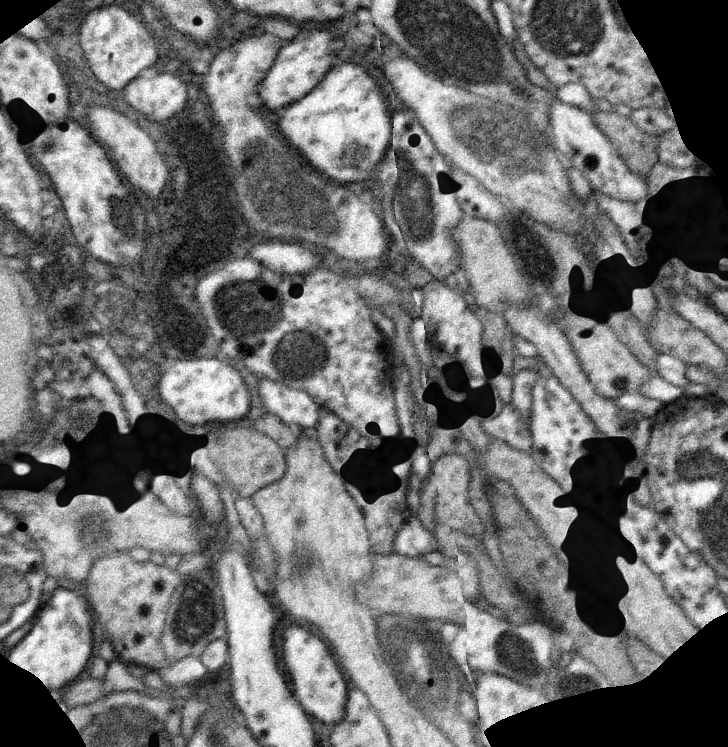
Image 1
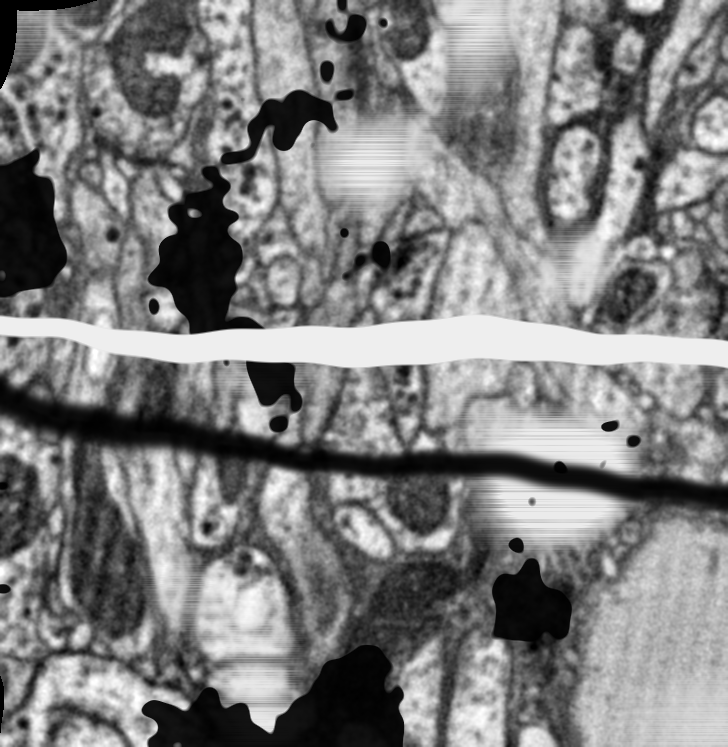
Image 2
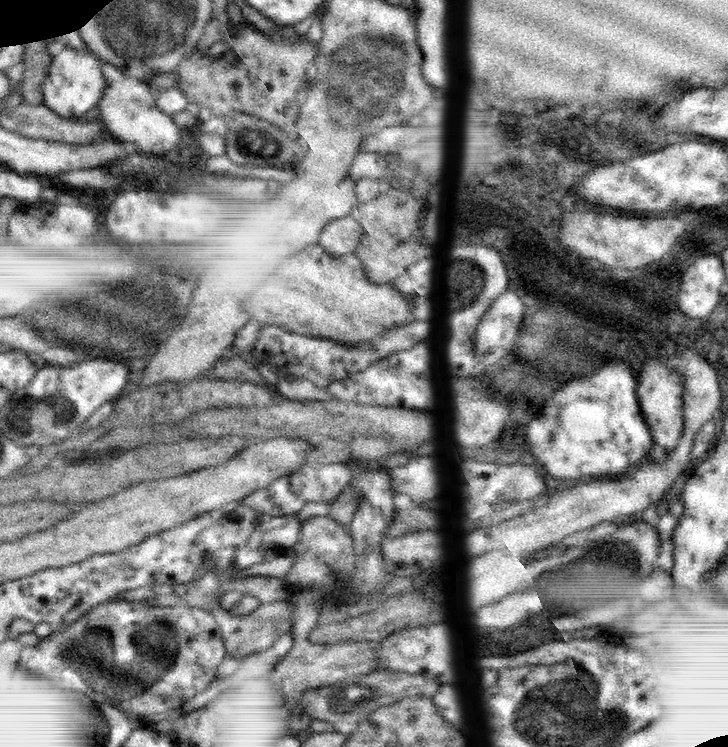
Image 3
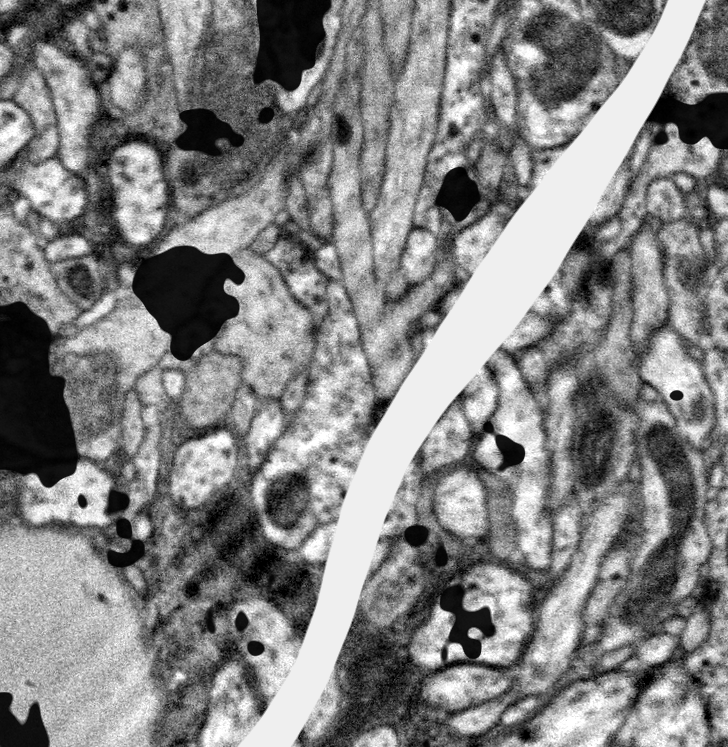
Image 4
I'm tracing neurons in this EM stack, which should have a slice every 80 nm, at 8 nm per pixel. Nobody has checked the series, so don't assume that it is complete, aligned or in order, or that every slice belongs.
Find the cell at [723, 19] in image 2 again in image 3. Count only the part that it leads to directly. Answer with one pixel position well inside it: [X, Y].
[37, 122]

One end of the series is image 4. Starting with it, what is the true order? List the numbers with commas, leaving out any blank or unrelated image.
4, 3, 2, 1

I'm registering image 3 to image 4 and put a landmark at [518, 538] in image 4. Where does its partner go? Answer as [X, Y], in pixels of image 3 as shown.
[505, 468]

